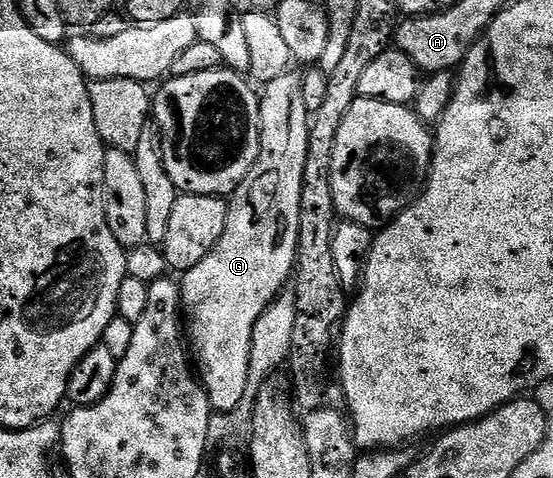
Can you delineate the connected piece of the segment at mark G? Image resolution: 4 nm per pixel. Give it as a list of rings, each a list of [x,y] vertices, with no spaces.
[[[288,72],[262,87],[259,94],[259,151],[257,152],[257,160],[253,164],[253,168],[249,168],[245,180],[241,180],[241,184],[236,188],[235,193],[230,195],[227,207],[227,223],[225,224],[225,232],[221,236],[221,240],[217,240],[217,244],[211,249],[209,256],[205,256],[205,260],[201,260],[201,264],[197,264],[193,269],[186,271],[181,278],[185,334],[189,339],[189,350],[193,355],[193,366],[197,371],[199,381],[202,382],[205,392],[209,396],[212,411],[220,414],[229,413],[230,410],[237,408],[237,404],[240,403],[245,391],[245,382],[249,375],[250,341],[253,340],[254,325],[257,320],[261,319],[261,314],[269,308],[271,302],[292,281],[295,273],[295,257],[297,256],[297,244],[299,243],[299,217],[301,216],[301,188],[303,187],[303,177],[305,176],[305,152],[309,152],[309,132],[311,131],[305,100],[301,96],[302,83],[302,77],[298,73],[295,75],[295,72]]]

